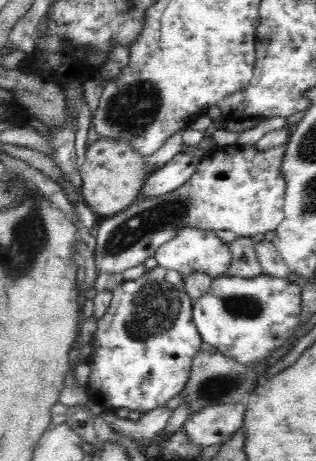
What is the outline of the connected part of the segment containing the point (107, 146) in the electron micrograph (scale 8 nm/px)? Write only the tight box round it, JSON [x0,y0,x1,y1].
[79,136,150,216]

